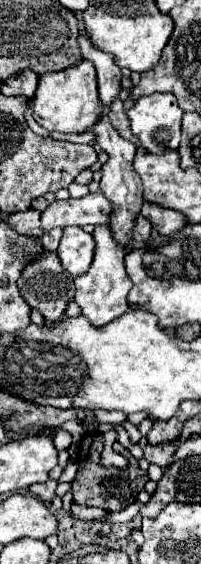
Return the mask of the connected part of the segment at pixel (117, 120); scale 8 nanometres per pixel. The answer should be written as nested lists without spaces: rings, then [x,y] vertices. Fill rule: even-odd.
[[[116,99],[116,101],[112,103],[112,107],[110,107],[110,111],[108,111],[108,117],[110,117],[110,121],[112,121],[112,127],[114,127],[124,139],[128,139],[128,141],[132,141],[136,147],[140,147],[138,139],[136,139],[136,137],[132,135],[132,131],[130,131],[130,121],[128,121],[126,109],[124,109],[124,105],[122,105],[122,99]]]

